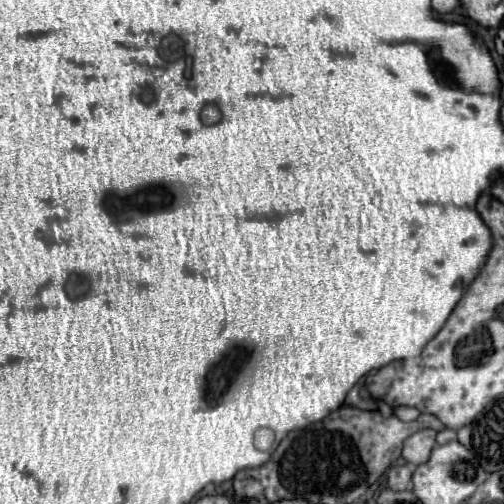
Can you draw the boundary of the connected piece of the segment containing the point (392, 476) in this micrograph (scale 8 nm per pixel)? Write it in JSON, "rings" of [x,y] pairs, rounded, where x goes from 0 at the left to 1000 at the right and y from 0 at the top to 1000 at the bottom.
{"rings":[[[776,925],[772,940],[768,940],[768,968],[772,972],[808,972],[815,960],[815,944],[819,933],[815,925]]]}

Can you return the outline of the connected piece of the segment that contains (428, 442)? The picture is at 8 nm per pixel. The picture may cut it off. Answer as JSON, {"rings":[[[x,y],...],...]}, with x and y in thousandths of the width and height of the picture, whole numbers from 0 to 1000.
{"rings":[[[855,849],[831,853],[819,865],[812,865],[800,885],[800,909],[823,925],[847,917],[847,909],[855,905],[855,893],[863,885],[863,865],[867,865],[867,857]]]}

